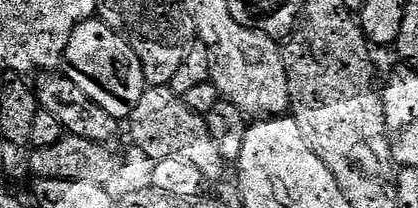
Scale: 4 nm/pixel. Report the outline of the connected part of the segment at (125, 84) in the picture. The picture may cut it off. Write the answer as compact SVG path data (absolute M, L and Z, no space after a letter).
M101 19L80 23L76 31L72 31L72 39L68 39L64 61L67 66L70 64L75 69L73 72L79 78L87 77L94 84L88 89L90 98L104 110L107 118L126 119L136 107L136 103L140 103L148 86L144 79L144 67L136 51L130 46L129 40L121 32L118 34L114 28L113 24Z

